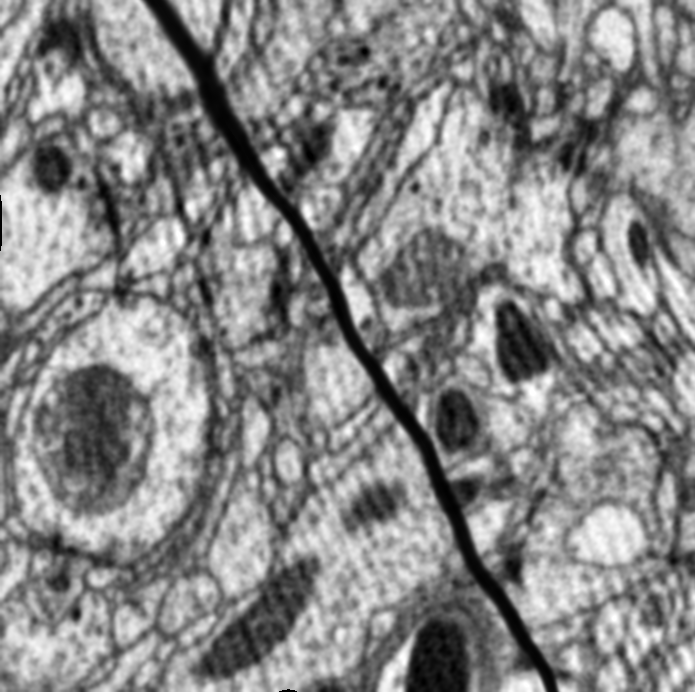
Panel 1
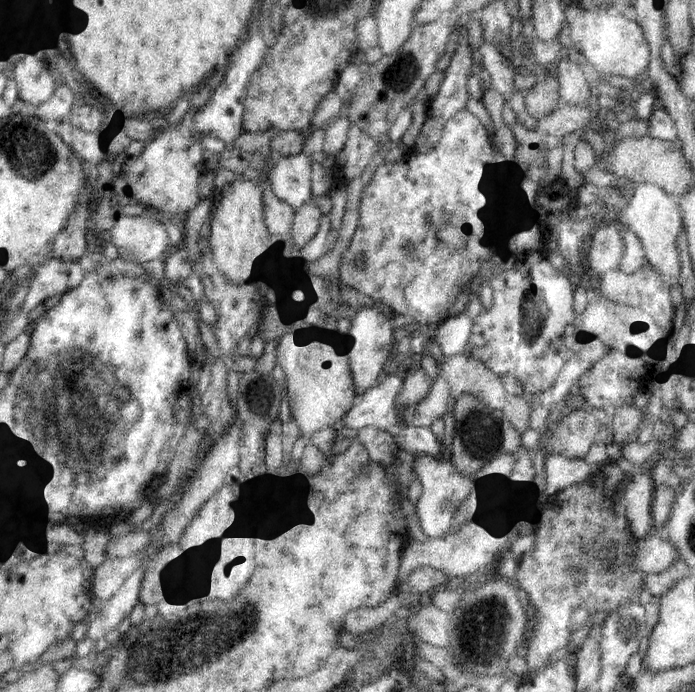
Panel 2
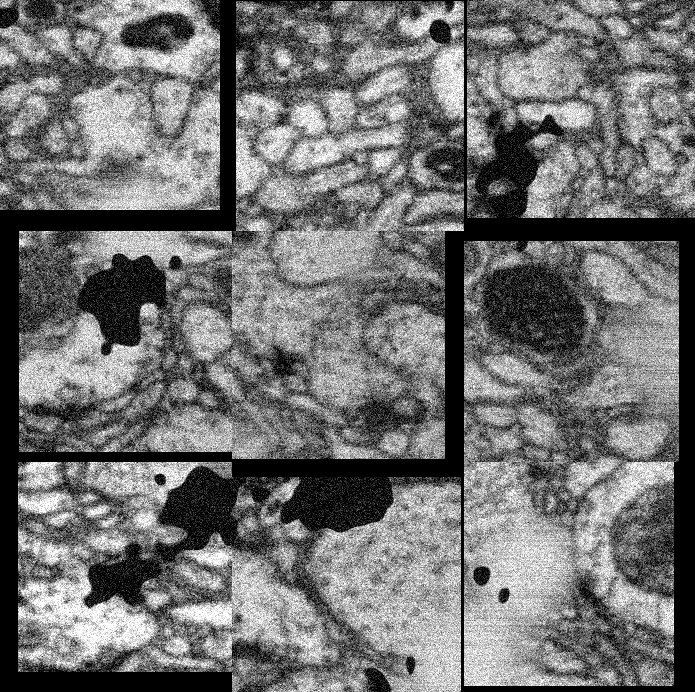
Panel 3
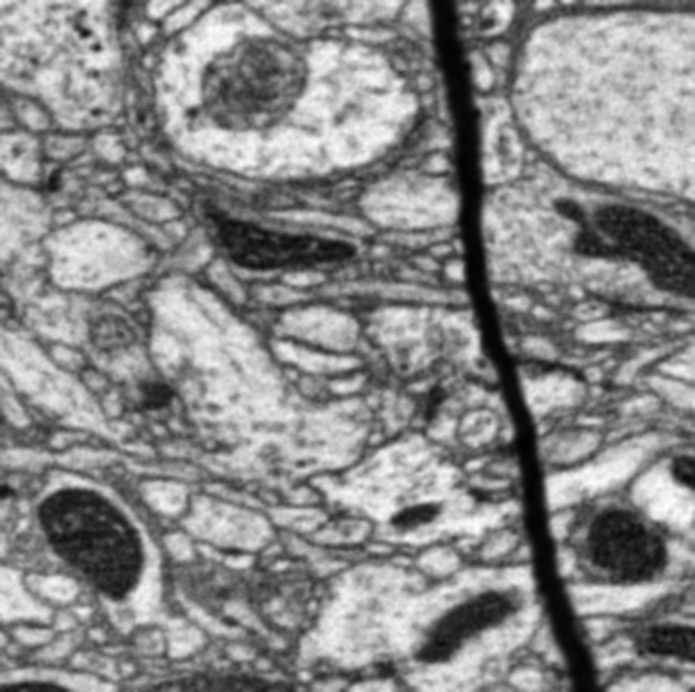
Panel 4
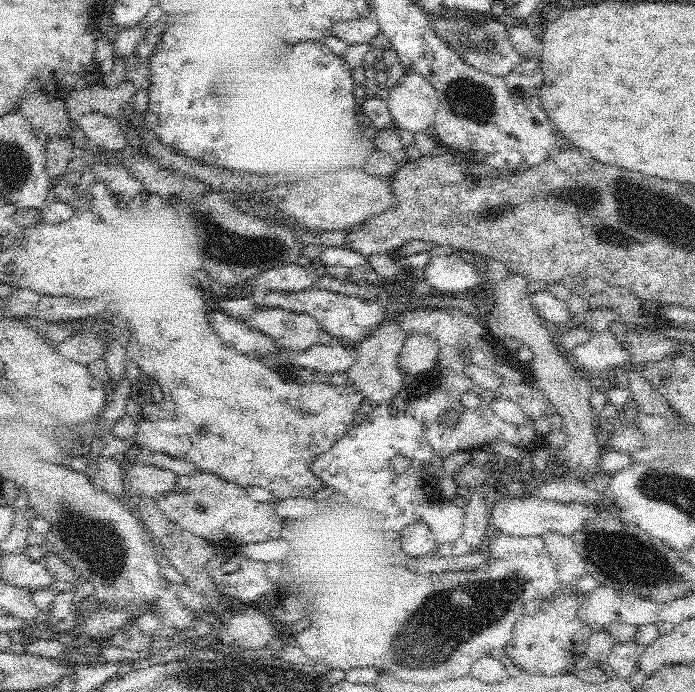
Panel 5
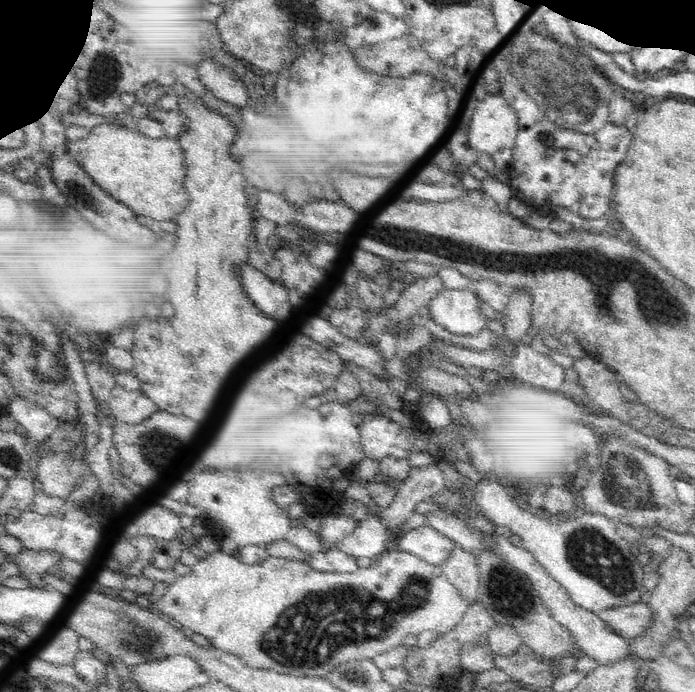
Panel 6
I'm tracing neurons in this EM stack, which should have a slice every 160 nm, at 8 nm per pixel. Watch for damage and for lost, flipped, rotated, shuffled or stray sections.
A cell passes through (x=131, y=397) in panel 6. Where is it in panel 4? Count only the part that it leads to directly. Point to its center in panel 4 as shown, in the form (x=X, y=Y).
(x=168, y=498)

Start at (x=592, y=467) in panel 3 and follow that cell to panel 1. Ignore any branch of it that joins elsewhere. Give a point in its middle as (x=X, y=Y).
(x=16, y=567)

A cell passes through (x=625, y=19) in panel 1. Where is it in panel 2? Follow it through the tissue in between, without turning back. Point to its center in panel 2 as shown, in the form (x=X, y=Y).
(x=611, y=44)

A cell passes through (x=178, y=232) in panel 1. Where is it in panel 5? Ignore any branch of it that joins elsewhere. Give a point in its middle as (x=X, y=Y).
(x=413, y=104)

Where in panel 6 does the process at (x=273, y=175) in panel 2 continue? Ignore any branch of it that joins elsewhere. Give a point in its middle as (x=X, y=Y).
(x=458, y=311)

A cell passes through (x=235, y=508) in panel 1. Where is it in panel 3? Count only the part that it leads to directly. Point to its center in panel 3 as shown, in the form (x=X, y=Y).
(x=313, y=250)

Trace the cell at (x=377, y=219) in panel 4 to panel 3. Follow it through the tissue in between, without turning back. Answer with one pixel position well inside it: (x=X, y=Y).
(x=190, y=434)

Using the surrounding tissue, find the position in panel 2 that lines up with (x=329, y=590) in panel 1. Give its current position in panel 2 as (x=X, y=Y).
(x=307, y=594)

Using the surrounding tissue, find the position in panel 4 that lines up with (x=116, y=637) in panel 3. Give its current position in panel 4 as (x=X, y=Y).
(x=541, y=420)

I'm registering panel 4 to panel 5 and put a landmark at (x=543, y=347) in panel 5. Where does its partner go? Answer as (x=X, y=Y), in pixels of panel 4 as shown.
(x=514, y=344)

